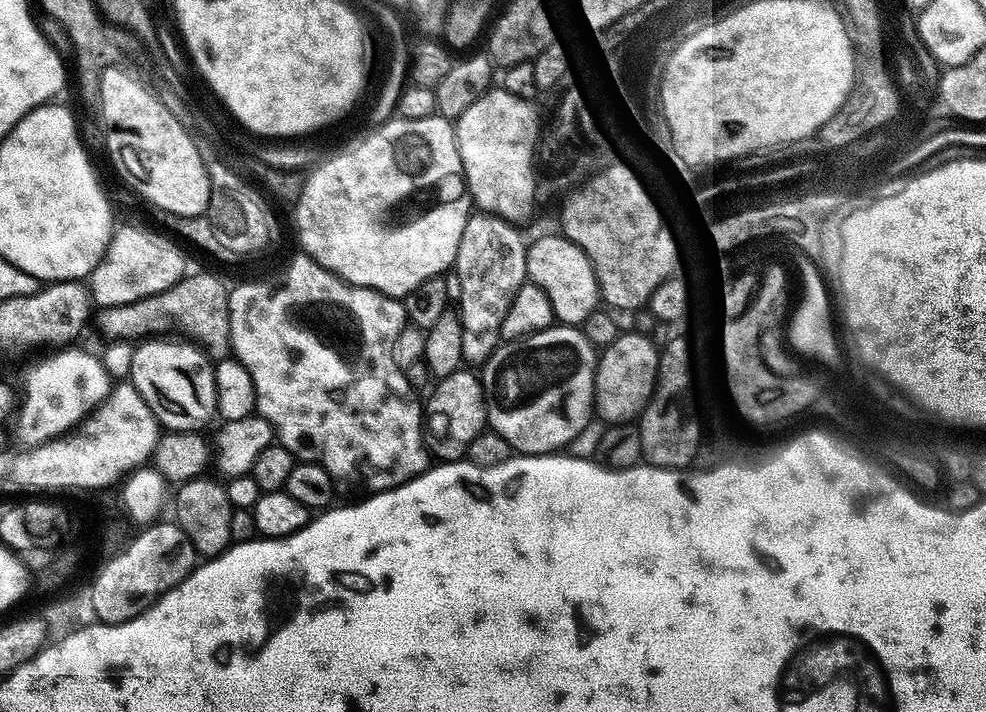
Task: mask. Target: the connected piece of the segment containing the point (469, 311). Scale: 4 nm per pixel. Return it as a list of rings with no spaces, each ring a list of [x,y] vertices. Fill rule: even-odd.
[[[474,212],[466,221],[452,267],[458,284],[458,319],[465,363],[484,363],[500,344],[502,318],[513,293],[527,281],[527,243],[507,221],[491,213]]]

